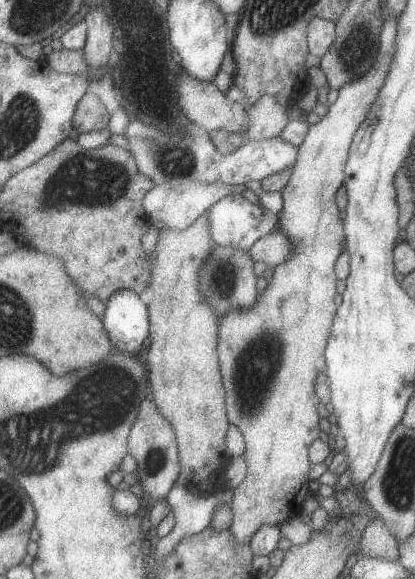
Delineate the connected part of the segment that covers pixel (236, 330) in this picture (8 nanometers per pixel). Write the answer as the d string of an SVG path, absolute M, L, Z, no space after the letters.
M389 17L385 20L380 37L379 51L373 67L364 76L339 88L338 97L329 107L327 115L322 117L316 124L309 126L304 142L299 146L297 160L293 166L293 173L291 174L288 184L281 190L284 198L284 206L282 210L282 218L280 218L278 226L278 230L280 230L281 234L290 241L291 253L284 259L284 262L278 263L273 267L272 281L267 284L267 287L262 294L257 294L255 303L250 308L231 310L219 321L218 356L225 388L227 417L229 418L229 421L242 432L243 437L245 438L245 453L243 457L247 464L247 475L246 478L235 487L233 501L230 504L233 514L233 523L231 524L230 529L235 536L235 539L240 544L250 544L252 535L260 529L262 525L280 526L283 524L284 520L290 518L292 515L295 515L296 513L304 513L303 502L306 500L306 497L310 496L308 484L311 481L309 472L312 464L309 459L309 448L316 439L324 437L320 423L322 418L318 413L318 405L321 402L318 395L316 395L316 391L314 391L314 386L316 386L316 378L318 378L318 374L320 374L320 372L325 372L327 369L325 350L327 347L327 340L331 333L331 326L338 308L334 301L334 296L336 296L337 293L336 282L338 282L339 279L335 273L335 264L337 258L342 254L342 250L344 250L345 242L343 214L335 201L335 194L338 188L345 184L345 166L349 157L350 145L352 144L354 133L366 118L367 110L373 105L374 99L377 97L380 88L382 88L383 82L386 80L386 75L390 70L395 51L395 38L398 34L398 19L399 17Z

